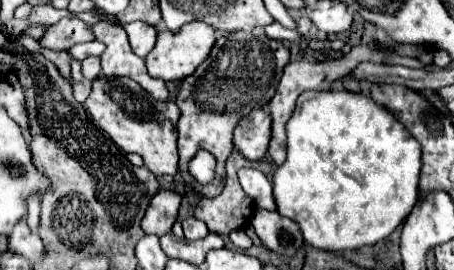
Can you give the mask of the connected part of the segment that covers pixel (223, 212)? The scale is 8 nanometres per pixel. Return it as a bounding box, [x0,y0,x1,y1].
[195,151,271,235]

